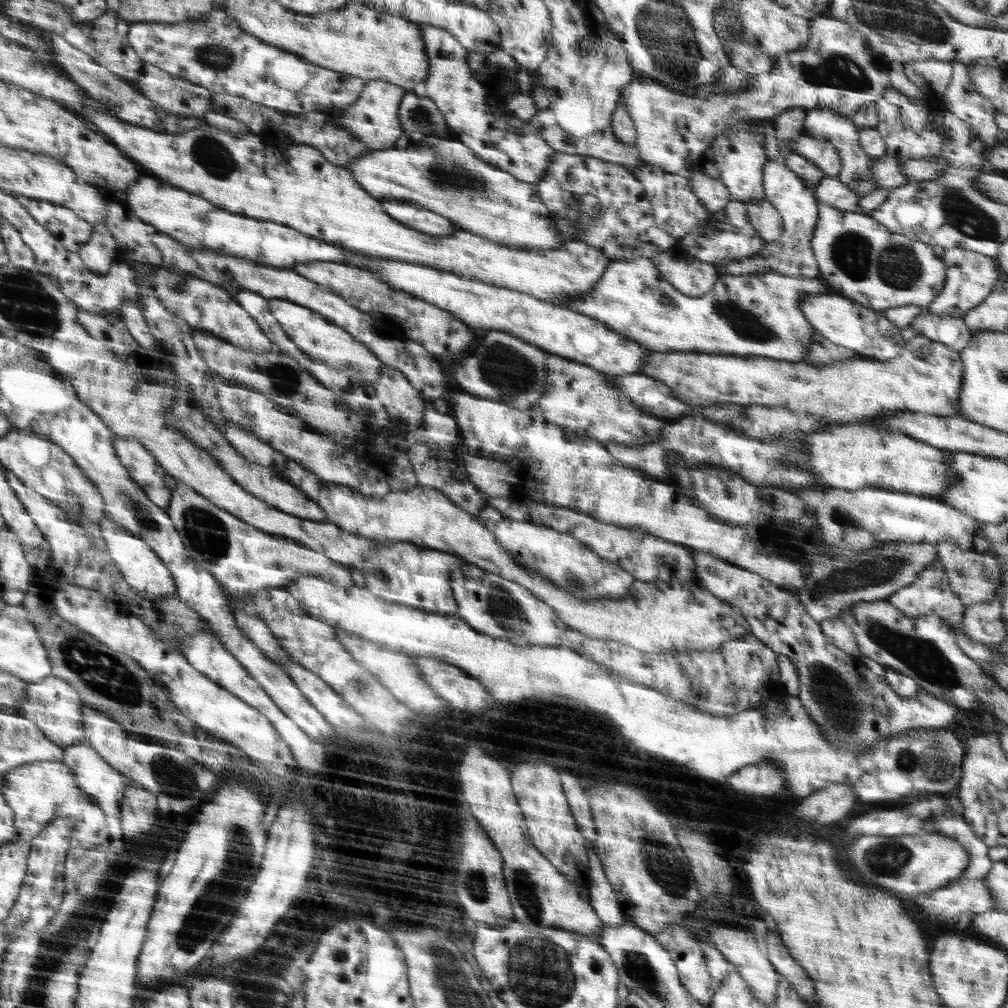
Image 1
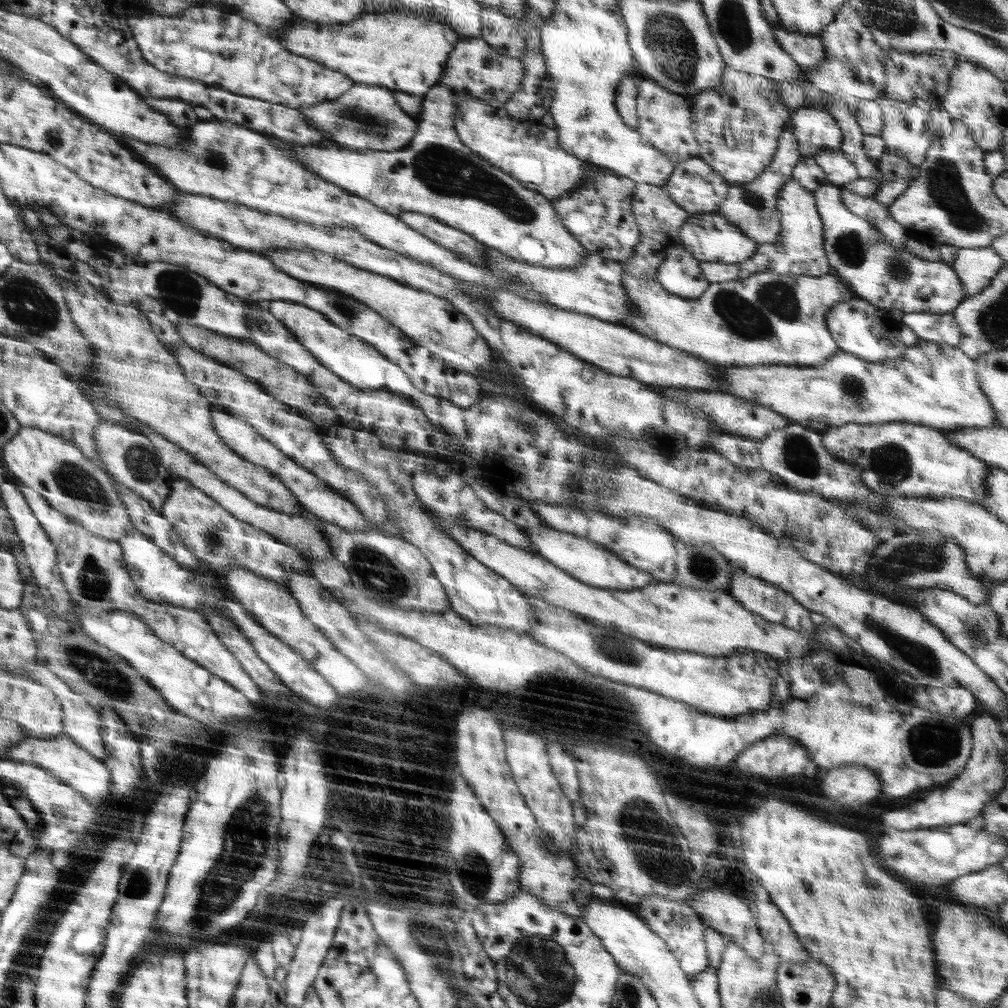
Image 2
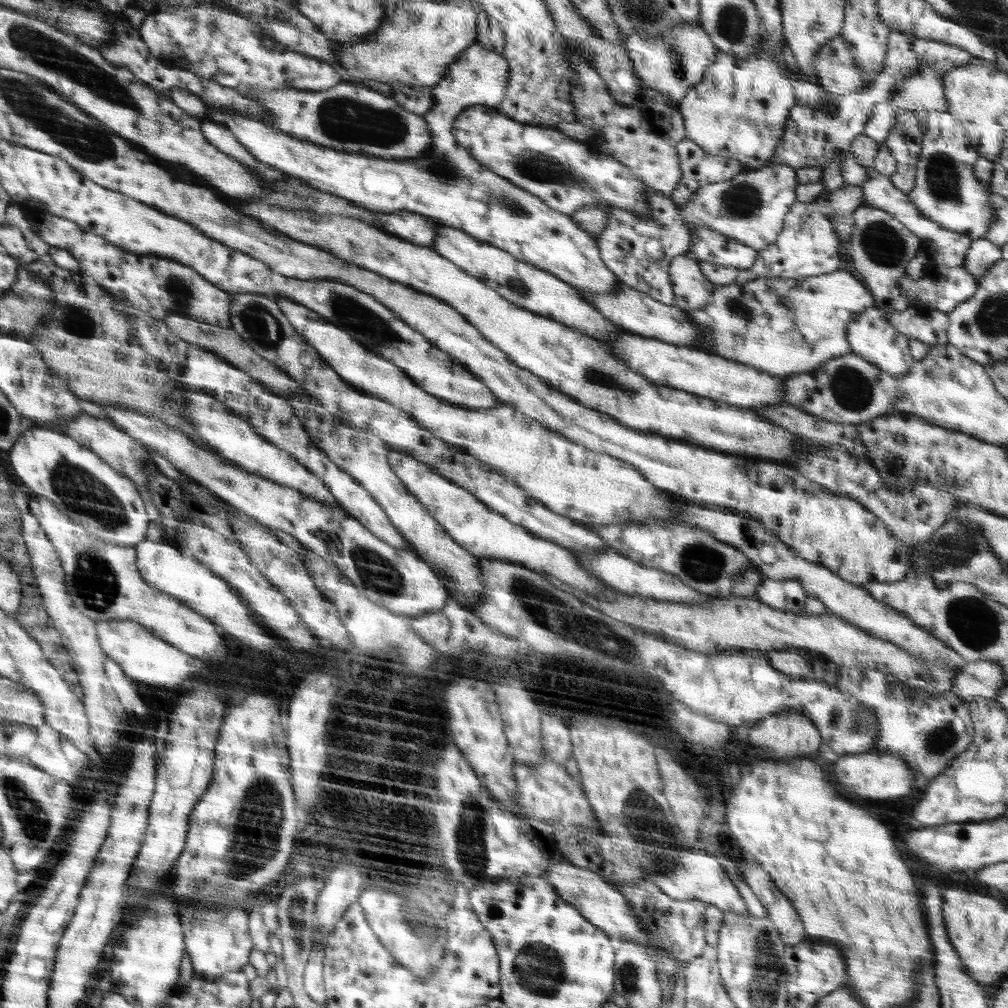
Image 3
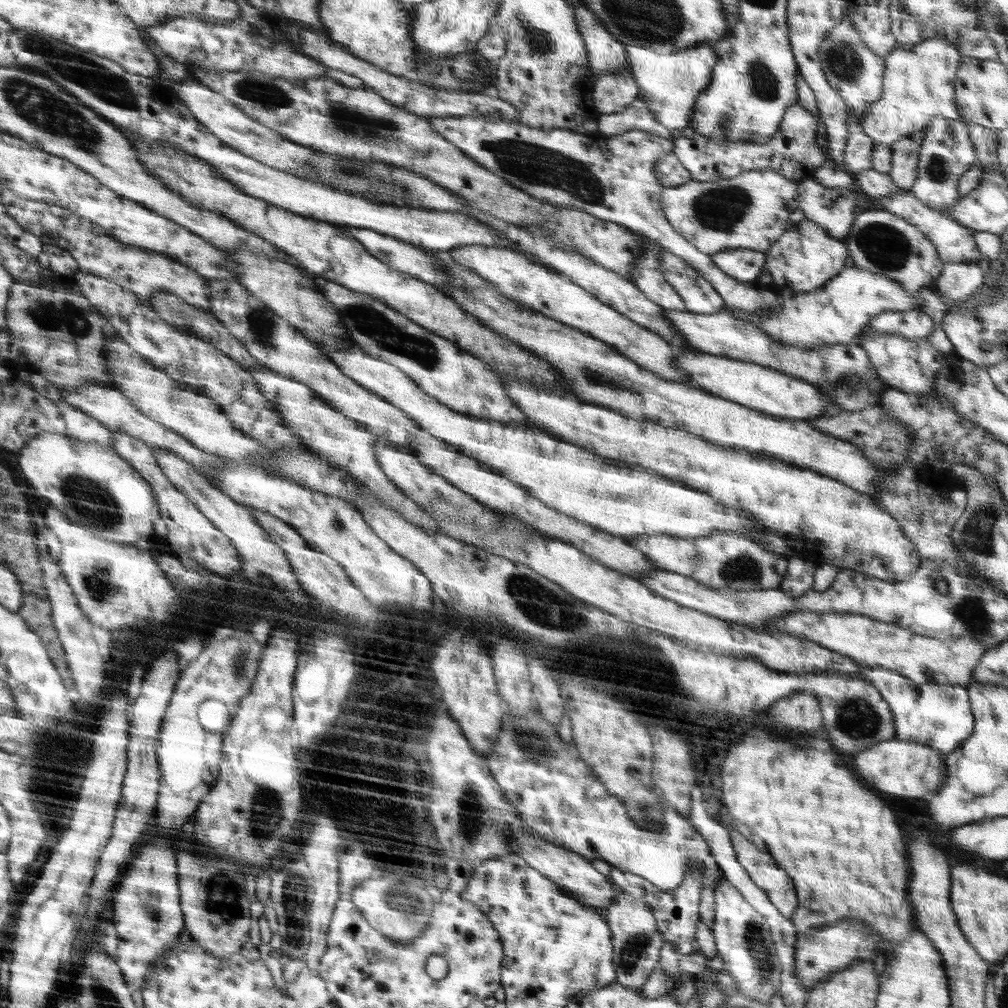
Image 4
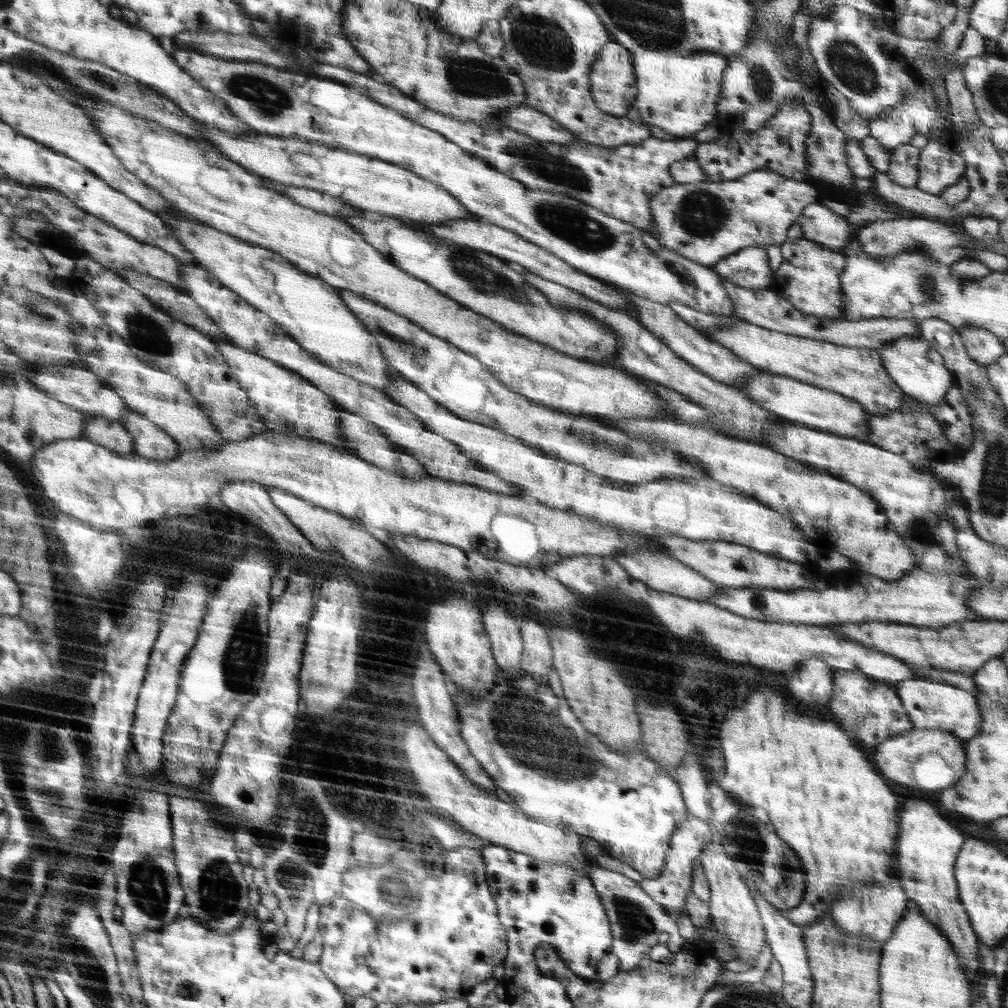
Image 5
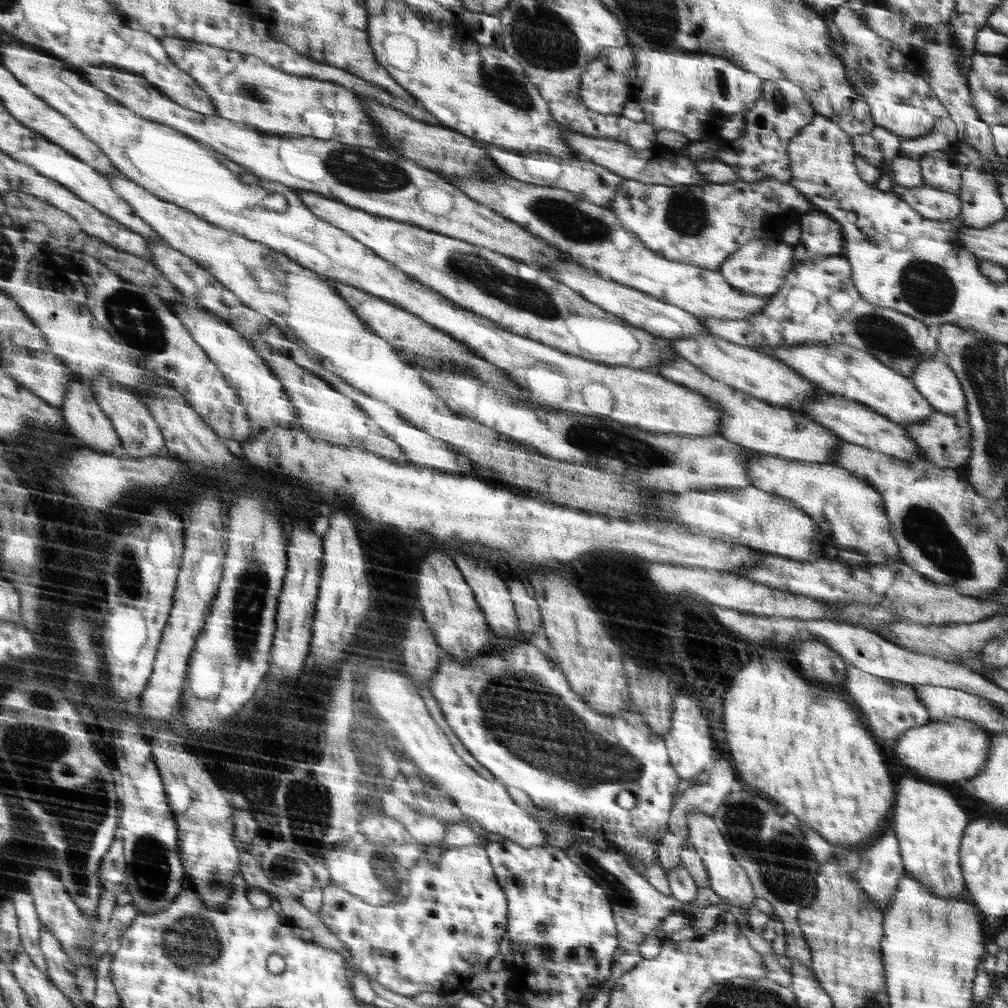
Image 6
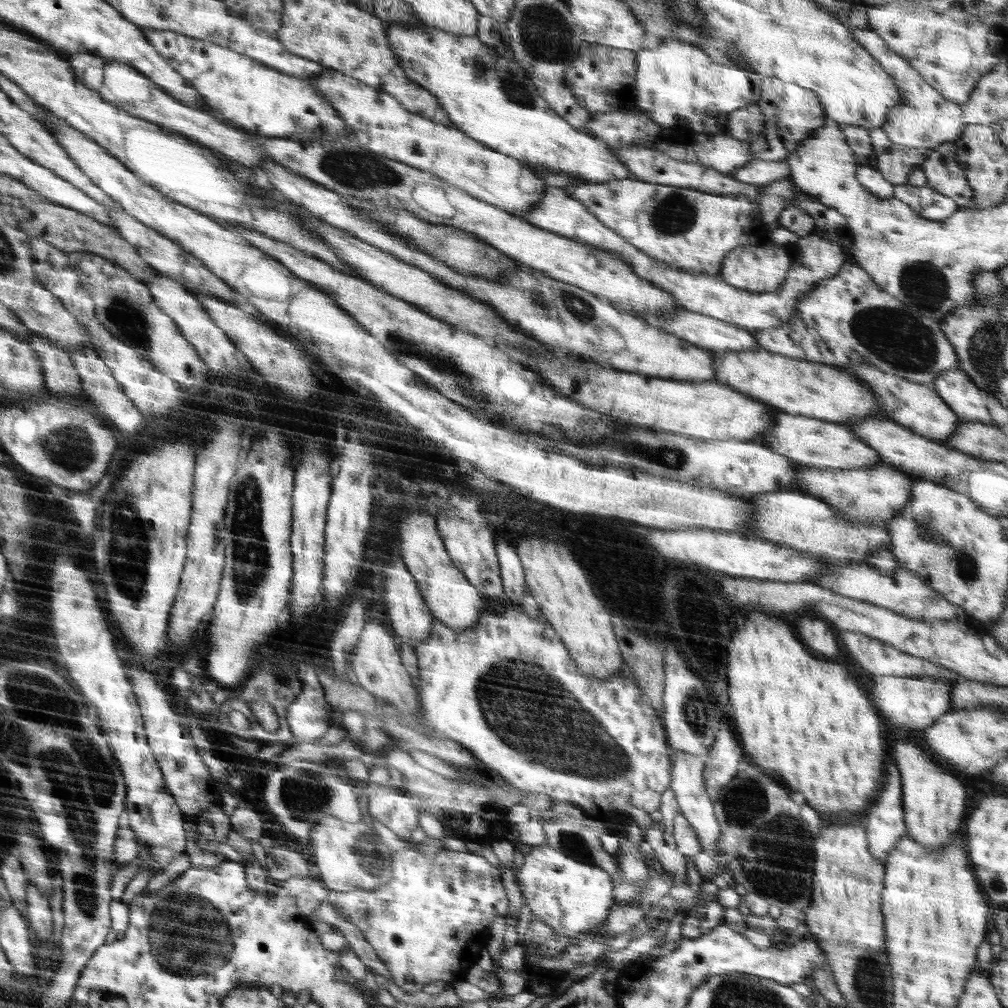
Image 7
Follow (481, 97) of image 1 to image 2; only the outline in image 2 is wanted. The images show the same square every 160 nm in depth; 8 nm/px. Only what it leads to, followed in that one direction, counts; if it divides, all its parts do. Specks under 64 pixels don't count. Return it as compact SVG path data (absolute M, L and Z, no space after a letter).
M466 95L461 101L457 102L454 126L458 136L469 150L472 149L474 153L480 154L490 164L496 165L505 173L509 173L517 181L521 181L521 184L525 185L526 188L541 193L550 202L552 199L571 193L582 183L591 179L593 166L596 165L573 156L572 153L566 153L566 150L561 148L560 141L557 140L556 129L549 125L516 119L505 112L503 108L494 108L494 106L472 95Z

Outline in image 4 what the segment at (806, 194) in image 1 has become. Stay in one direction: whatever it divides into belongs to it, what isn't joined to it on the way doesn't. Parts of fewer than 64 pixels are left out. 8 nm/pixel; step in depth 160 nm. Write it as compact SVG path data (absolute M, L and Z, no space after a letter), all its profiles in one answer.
M804 219L798 224L789 225L770 249L763 252L766 262L758 278L765 272L772 277L771 287L777 290L786 288L798 292L810 292L823 287L833 279L844 267L848 258L848 249L844 242L830 236L819 224Z

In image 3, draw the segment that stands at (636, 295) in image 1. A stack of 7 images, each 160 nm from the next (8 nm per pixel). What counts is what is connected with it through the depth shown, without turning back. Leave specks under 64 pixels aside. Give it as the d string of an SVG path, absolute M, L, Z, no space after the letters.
M840 268L805 279L758 277L745 285L733 282L716 286L710 300L700 308L687 311L687 315L705 332L702 351L784 378L810 372L831 359L852 354L846 338L847 324L865 308L872 307L875 307L875 300L869 287L860 278Z

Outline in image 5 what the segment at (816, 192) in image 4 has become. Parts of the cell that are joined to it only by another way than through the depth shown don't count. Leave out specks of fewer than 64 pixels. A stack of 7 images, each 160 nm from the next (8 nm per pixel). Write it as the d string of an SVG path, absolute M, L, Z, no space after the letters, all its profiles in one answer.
M820 201L807 204L796 221L808 240L835 250L844 250L850 243L852 232L846 216L834 213Z

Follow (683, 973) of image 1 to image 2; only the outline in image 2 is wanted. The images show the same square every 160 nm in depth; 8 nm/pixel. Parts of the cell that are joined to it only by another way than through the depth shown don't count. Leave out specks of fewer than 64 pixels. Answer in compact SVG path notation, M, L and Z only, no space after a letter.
M650 895L642 901L638 901L636 914L645 920L650 930L655 931L662 940L665 940L667 947L673 952L688 979L694 979L698 973L704 972L704 969L709 966L703 935L705 926L698 913L686 902L676 902L660 897L660 895Z

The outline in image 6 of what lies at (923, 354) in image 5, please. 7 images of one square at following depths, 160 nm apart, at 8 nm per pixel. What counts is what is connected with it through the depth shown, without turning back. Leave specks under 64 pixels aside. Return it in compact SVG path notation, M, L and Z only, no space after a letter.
M930 356L930 358L922 360L922 362L916 366L914 374L910 376L910 381L912 381L914 389L916 389L936 411L950 415L956 414L958 410L966 410L966 406L968 406L960 380L944 362L940 362L935 356Z

